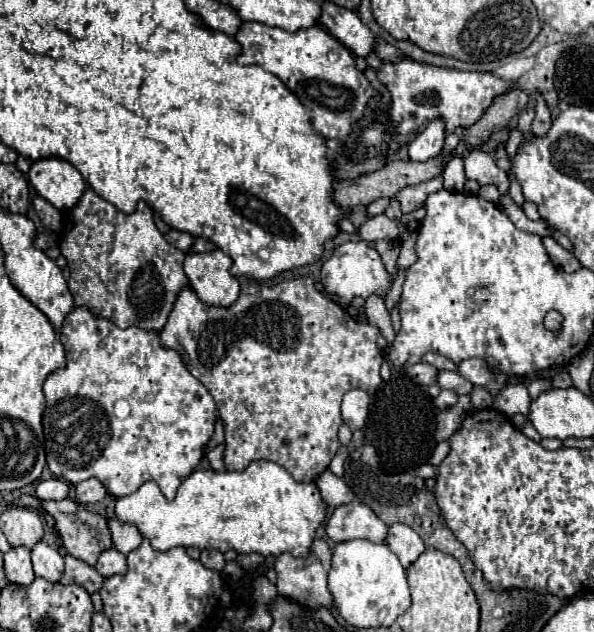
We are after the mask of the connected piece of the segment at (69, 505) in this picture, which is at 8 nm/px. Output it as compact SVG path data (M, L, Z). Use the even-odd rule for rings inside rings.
M65 498L65 500L41 500L39 504L55 520L55 530L59 534L59 552L63 556L71 554L75 558L85 560L89 566L93 566L97 562L97 556L103 550L109 550L113 546L111 530L107 526L107 518L105 516L85 510L81 504L77 504L71 498Z

